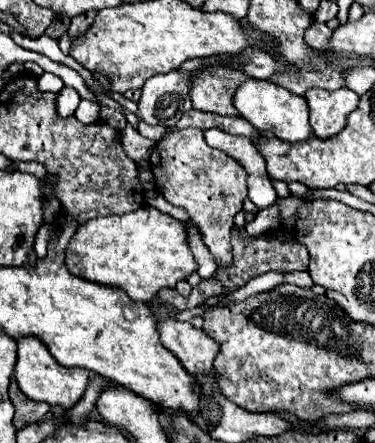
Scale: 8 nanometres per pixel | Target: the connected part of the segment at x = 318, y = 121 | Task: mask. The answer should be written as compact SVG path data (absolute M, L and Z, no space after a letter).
M311 88L305 94L305 100L309 106L309 122L313 134L317 138L329 138L343 130L345 118L357 108L359 96L349 88L339 88L333 92Z

